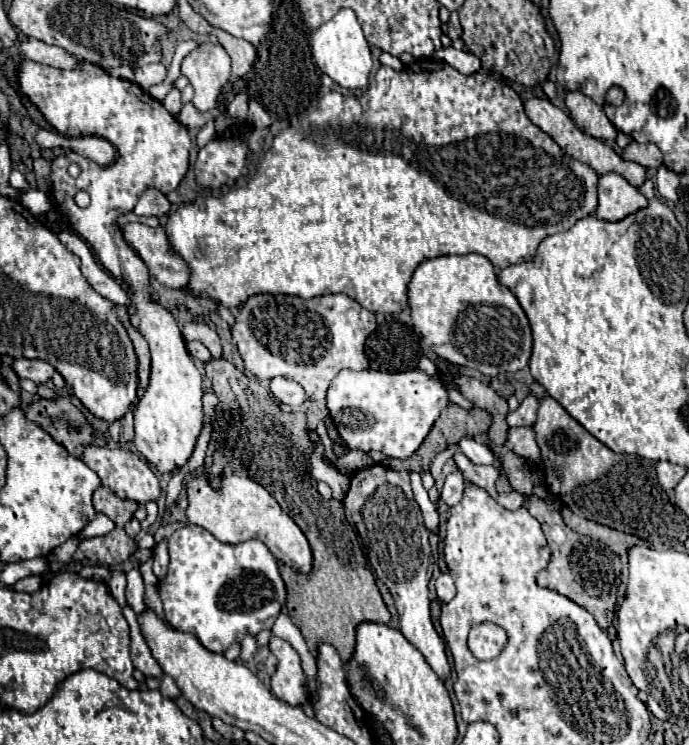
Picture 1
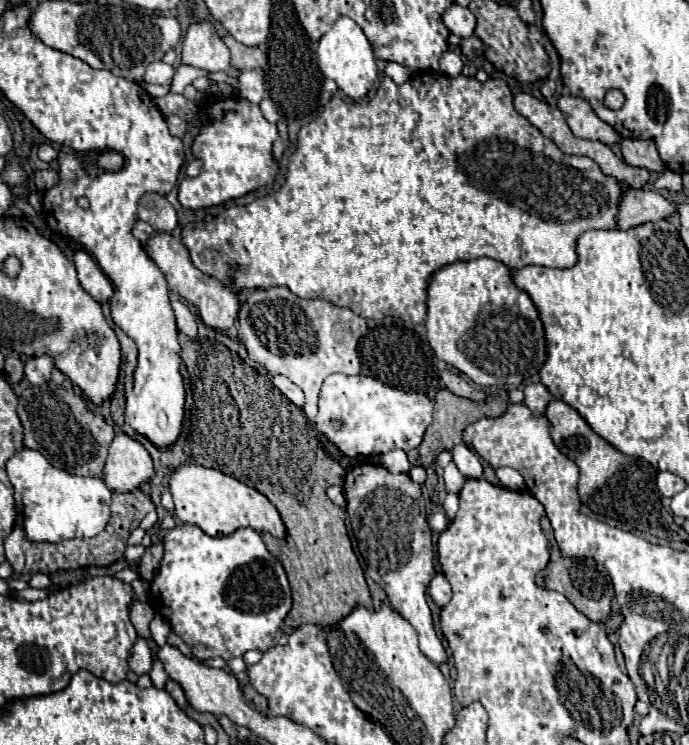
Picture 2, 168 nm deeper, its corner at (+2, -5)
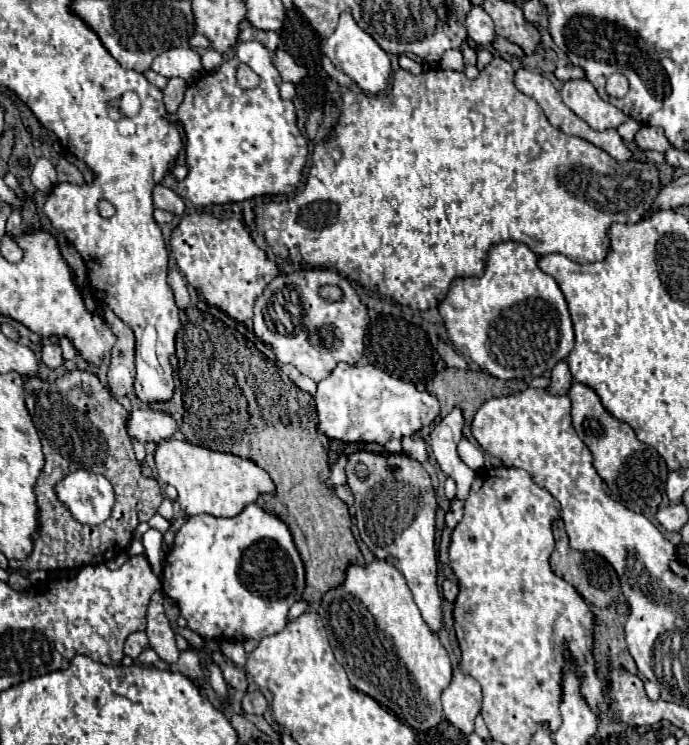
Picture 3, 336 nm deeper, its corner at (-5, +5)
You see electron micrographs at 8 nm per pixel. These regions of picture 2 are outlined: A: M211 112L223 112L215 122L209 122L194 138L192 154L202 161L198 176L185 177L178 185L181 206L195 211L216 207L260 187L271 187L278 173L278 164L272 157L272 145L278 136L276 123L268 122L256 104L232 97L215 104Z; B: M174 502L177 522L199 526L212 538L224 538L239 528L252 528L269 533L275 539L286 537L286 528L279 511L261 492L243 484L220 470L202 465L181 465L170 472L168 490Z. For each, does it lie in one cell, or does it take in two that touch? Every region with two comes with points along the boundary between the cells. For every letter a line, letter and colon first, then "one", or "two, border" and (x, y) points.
A: one
B: one

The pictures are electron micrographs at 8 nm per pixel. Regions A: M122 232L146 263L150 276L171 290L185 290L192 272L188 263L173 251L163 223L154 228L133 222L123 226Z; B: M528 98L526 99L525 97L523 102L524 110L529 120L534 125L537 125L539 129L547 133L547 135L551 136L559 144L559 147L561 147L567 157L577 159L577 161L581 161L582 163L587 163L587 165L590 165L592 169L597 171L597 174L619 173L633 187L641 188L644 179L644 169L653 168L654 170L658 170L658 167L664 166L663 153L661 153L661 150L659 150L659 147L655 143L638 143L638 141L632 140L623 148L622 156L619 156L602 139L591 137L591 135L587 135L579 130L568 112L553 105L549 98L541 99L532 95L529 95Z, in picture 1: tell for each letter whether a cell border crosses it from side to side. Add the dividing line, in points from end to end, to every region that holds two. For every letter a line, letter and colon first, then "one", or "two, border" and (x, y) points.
A: one
B: two, border (621, 157), (625, 160), (637, 162), (643, 170)

